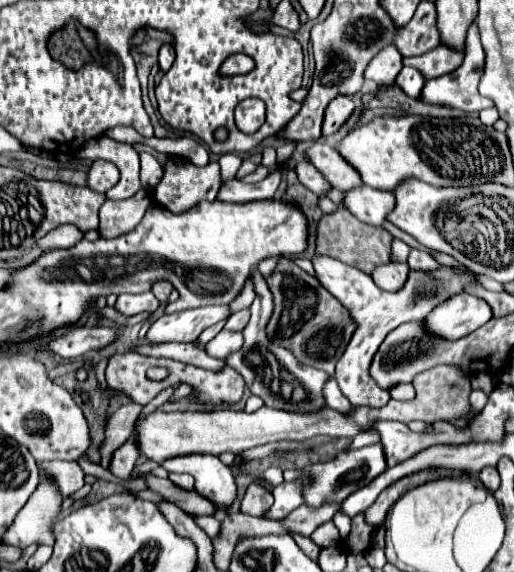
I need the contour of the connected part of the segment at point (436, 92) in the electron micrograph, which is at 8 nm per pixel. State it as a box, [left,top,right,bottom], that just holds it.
[420,24,494,112]

